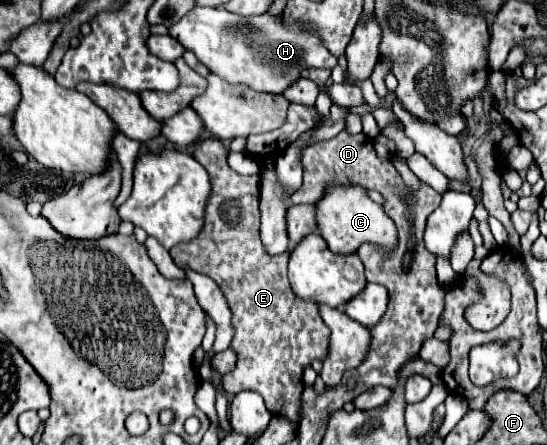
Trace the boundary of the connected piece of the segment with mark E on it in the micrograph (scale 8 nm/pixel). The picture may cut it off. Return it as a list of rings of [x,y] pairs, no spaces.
[[[207,138],[195,144],[195,160],[209,172],[213,192],[207,204],[207,216],[203,232],[189,244],[179,244],[171,250],[171,258],[179,268],[191,268],[193,272],[205,274],[217,282],[221,288],[229,310],[233,314],[231,324],[235,328],[231,348],[237,354],[237,366],[233,376],[223,376],[223,390],[227,394],[237,394],[243,390],[259,392],[265,398],[265,404],[273,416],[283,416],[291,422],[301,420],[301,392],[303,392],[303,370],[311,366],[313,360],[325,360],[329,350],[329,328],[319,316],[315,304],[299,300],[287,280],[287,262],[289,252],[271,256],[265,252],[259,238],[259,176],[241,176],[227,166],[227,148],[215,140]]]

